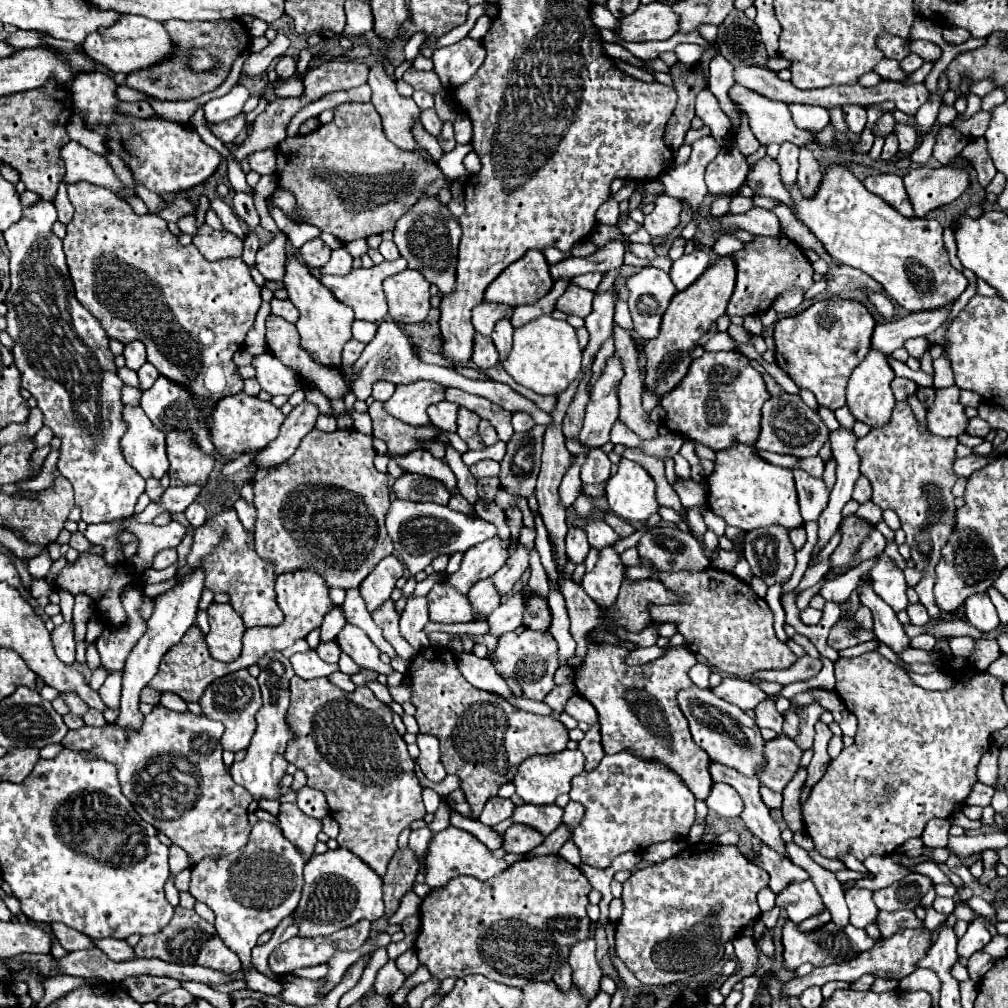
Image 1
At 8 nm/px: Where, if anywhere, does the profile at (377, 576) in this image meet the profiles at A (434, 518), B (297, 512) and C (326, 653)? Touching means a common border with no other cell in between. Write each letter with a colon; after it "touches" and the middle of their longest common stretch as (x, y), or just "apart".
A: touches (399, 560)
B: touches (373, 567)
C: apart

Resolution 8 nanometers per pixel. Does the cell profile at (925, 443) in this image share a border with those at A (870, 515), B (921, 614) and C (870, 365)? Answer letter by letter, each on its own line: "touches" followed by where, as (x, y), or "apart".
A: touches (876, 504)
B: touches (925, 608)
C: touches (888, 420)

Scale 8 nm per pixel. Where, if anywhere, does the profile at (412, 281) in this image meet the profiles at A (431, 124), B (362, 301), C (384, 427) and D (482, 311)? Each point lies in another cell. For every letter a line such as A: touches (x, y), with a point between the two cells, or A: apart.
A: apart
B: touches (384, 292)
C: apart
D: apart

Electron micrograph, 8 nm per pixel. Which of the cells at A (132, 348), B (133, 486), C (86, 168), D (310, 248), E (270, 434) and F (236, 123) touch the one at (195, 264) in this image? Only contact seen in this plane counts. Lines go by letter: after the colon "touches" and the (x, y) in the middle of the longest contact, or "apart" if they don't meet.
A: touches (143, 344)
B: touches (77, 298)
C: touches (94, 184)
D: apart
E: touches (225, 396)
F: apart

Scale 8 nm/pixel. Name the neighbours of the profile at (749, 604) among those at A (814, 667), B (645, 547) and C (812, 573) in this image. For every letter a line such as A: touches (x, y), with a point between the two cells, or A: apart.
A: touches (774, 668)
B: touches (684, 570)
C: apart

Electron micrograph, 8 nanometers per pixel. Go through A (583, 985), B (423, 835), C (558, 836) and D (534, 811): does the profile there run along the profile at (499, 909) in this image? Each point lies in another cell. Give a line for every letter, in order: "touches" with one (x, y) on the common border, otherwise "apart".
A: touches (574, 945)
B: apart
C: touches (541, 855)
D: apart

